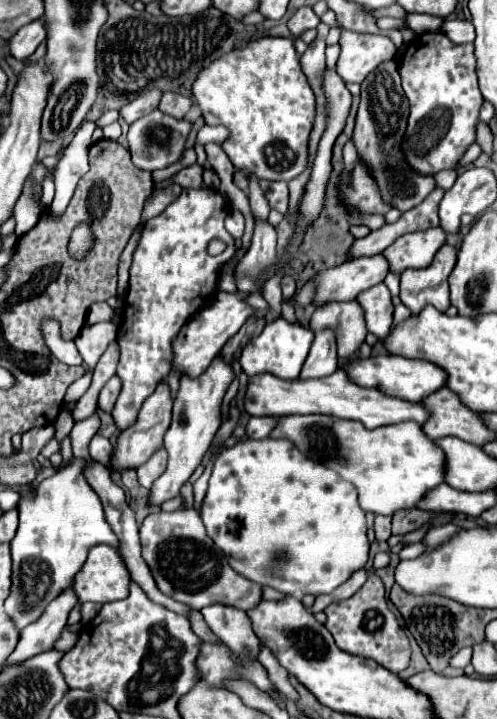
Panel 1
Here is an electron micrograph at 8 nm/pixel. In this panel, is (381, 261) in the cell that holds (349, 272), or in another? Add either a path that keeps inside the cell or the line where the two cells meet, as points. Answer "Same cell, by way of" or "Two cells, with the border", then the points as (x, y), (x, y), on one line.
Same cell, by way of (366, 262)

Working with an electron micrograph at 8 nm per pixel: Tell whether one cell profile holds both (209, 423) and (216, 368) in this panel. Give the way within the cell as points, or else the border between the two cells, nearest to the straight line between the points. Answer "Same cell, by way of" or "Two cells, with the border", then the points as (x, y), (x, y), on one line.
Same cell, by way of (216, 393)

